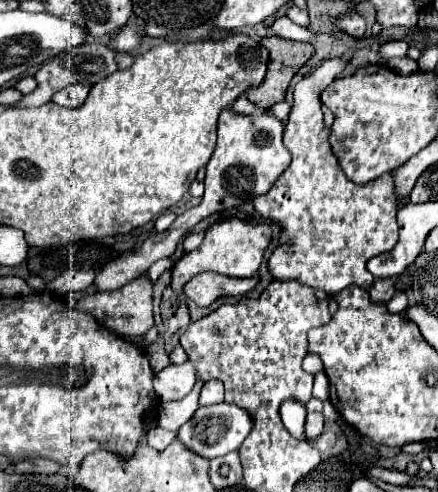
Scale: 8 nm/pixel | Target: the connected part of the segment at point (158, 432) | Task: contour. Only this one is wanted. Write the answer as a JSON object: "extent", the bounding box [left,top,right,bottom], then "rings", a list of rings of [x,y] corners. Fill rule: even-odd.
{"extent":[146,427,176,450],"rings":[[[156,427],[146,434],[146,440],[148,441],[149,446],[153,446],[155,450],[163,450],[165,446],[169,446],[175,437],[176,435],[174,433],[161,427]]]}

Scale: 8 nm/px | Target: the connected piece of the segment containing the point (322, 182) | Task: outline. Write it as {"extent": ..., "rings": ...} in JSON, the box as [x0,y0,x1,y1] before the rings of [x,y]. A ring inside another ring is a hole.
{"extent":[253,58,399,294],"rings":[[[329,58],[297,82],[293,112],[283,134],[285,148],[291,152],[293,162],[267,194],[253,200],[259,216],[277,220],[283,226],[281,246],[269,260],[273,278],[297,278],[299,282],[327,294],[337,294],[351,284],[369,286],[373,276],[367,272],[367,262],[373,256],[389,252],[399,238],[393,176],[383,174],[359,188],[343,174],[331,152],[327,140],[329,130],[323,128],[319,96],[321,88],[325,88],[323,78],[337,78],[343,70],[345,64],[339,58]]]}

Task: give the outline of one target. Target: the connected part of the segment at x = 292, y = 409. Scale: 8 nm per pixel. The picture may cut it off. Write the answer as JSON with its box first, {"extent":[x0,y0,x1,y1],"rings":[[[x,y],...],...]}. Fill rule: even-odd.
{"extent":[281,402,307,438],"rings":[[[283,402],[281,420],[295,438],[305,438],[305,416],[307,410],[301,402]]]}

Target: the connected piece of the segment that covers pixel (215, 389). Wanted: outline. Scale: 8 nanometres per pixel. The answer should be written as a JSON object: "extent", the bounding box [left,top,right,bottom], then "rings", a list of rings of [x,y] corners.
{"extent":[199,380,223,406],"rings":[[[207,380],[201,390],[199,406],[211,406],[211,404],[219,404],[219,402],[223,402],[223,382]]]}

